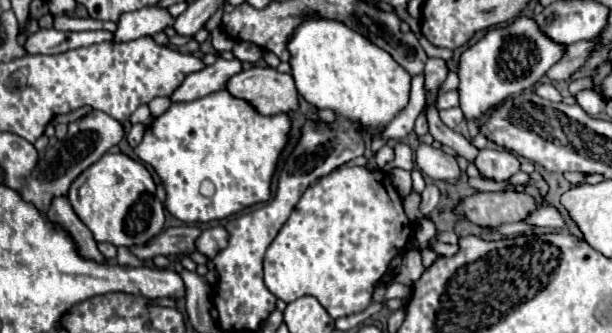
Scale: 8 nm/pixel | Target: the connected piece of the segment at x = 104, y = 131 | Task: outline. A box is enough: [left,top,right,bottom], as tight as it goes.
[18,110,124,212]

